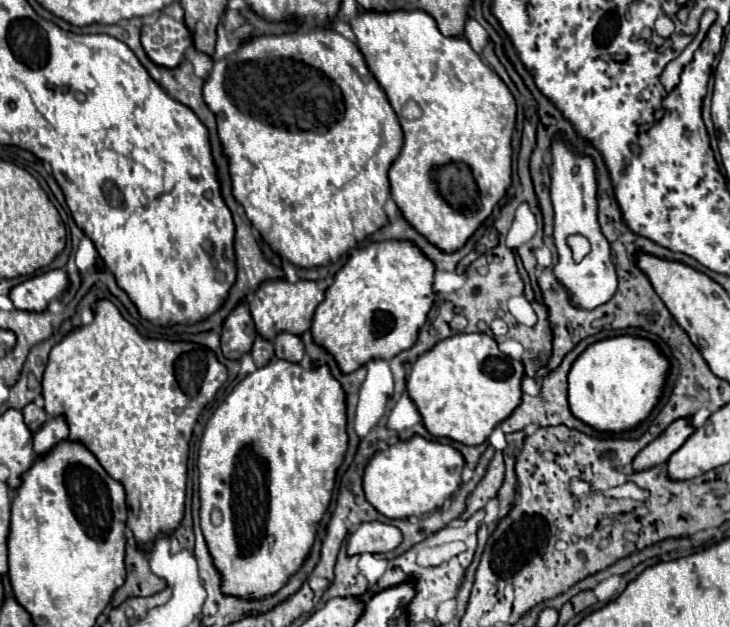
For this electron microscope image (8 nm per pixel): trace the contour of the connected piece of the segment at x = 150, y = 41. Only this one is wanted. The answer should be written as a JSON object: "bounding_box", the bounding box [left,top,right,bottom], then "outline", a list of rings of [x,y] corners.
{"bounding_box":[141,15,193,69],"outline":[[[161,15],[141,27],[141,45],[147,57],[165,69],[175,69],[185,61],[185,51],[193,45],[193,35],[183,21]]]}

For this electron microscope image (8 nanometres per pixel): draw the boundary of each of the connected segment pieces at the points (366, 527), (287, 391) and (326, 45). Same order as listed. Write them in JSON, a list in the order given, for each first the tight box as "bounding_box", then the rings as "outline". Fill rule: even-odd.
[{"bounding_box":[347,521,401,555],"outline":[[[379,521],[361,523],[347,541],[347,555],[359,553],[389,553],[401,543],[401,531],[393,525],[385,525]]]},{"bounding_box":[197,357,347,597],"outline":[[[273,357],[265,367],[257,369],[255,373],[247,375],[243,381],[239,381],[233,391],[227,395],[227,399],[215,409],[213,417],[207,421],[203,437],[201,437],[201,447],[199,447],[199,459],[197,459],[197,469],[199,469],[199,495],[201,495],[201,529],[203,535],[207,539],[209,551],[213,555],[213,563],[215,567],[221,571],[223,575],[223,593],[229,595],[237,595],[237,597],[263,597],[263,595],[271,595],[275,591],[279,591],[285,583],[287,577],[293,575],[301,563],[305,561],[319,521],[323,517],[323,513],[329,507],[331,501],[331,491],[335,485],[335,473],[337,467],[343,461],[343,455],[347,451],[347,413],[345,413],[345,391],[341,387],[341,383],[333,377],[331,369],[327,365],[309,365],[307,369],[301,363],[291,363],[291,361],[283,361]],[[213,509],[221,509],[223,513],[223,523],[221,525],[213,525],[211,523],[211,511]]]},{"bounding_box":[203,29,403,267],"outline":[[[313,29],[313,31],[295,31],[283,35],[259,35],[251,41],[243,43],[237,51],[229,53],[227,57],[213,61],[213,69],[203,85],[203,101],[211,109],[217,119],[217,133],[221,141],[223,155],[229,159],[229,175],[231,175],[231,191],[235,201],[239,201],[247,213],[251,225],[263,235],[263,241],[269,247],[285,257],[289,263],[297,267],[319,267],[337,261],[343,253],[353,249],[359,241],[375,233],[387,223],[385,215],[385,201],[389,197],[389,179],[387,171],[395,157],[403,147],[403,131],[399,119],[383,93],[381,85],[369,71],[359,47],[335,33],[333,29]]]}]

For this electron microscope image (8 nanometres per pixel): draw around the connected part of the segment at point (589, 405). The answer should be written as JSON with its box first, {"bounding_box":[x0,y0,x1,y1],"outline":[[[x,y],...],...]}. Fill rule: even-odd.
{"bounding_box":[569,335,669,431],"outline":[[[623,335],[589,345],[569,371],[571,413],[597,431],[625,431],[639,425],[661,397],[669,361],[647,339]]]}

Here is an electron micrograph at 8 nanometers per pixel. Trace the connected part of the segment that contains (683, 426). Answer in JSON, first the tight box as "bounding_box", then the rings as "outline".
{"bounding_box":[633,419,693,471],"outline":[[[679,419],[675,421],[661,437],[657,437],[653,443],[649,443],[633,461],[635,471],[643,471],[649,467],[655,467],[659,463],[665,463],[693,433],[689,421]]]}

